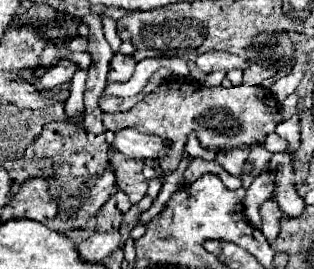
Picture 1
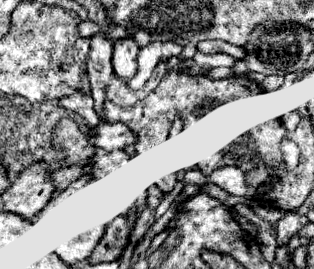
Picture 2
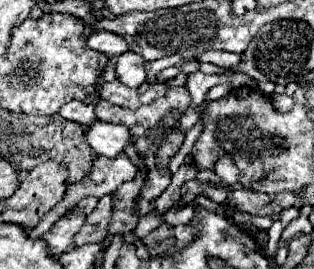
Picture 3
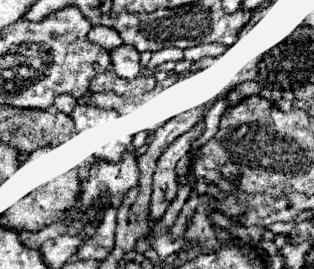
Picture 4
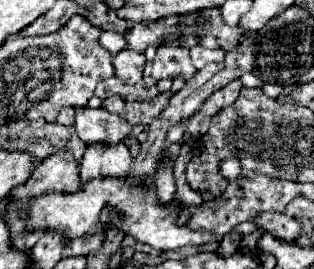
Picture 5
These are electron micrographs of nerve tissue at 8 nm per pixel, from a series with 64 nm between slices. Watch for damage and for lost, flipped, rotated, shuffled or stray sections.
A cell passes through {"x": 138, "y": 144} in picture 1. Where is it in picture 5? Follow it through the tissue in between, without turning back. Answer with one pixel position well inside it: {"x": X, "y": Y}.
{"x": 94, "y": 126}

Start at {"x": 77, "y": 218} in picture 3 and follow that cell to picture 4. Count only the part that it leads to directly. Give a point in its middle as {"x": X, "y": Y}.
{"x": 57, "y": 252}

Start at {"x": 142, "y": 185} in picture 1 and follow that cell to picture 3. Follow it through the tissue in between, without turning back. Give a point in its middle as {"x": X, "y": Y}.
{"x": 108, "y": 174}

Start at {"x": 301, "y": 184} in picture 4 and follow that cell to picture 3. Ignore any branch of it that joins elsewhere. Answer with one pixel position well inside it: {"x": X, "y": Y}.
{"x": 277, "y": 153}

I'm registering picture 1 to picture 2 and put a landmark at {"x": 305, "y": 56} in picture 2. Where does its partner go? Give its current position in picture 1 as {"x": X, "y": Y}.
{"x": 298, "y": 62}

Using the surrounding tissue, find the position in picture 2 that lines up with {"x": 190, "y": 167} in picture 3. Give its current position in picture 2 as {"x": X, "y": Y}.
{"x": 196, "y": 179}

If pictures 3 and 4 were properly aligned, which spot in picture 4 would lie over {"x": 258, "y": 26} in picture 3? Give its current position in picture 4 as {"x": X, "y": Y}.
{"x": 252, "y": 16}

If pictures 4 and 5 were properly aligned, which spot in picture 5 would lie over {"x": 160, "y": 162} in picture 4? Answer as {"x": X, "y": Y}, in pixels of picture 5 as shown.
{"x": 158, "y": 158}

